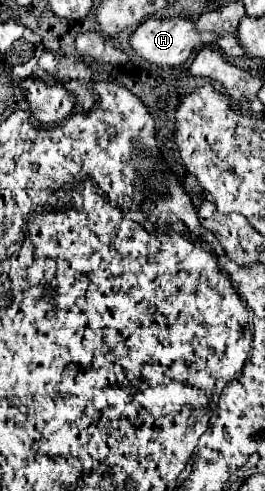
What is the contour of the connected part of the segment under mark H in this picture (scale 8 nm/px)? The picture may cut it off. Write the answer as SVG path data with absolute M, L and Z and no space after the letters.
M148 19L142 25L138 25L138 29L130 37L130 45L138 57L150 63L168 65L168 67L182 65L194 49L210 45L210 43L214 43L214 35L196 31L194 21L190 19Z

